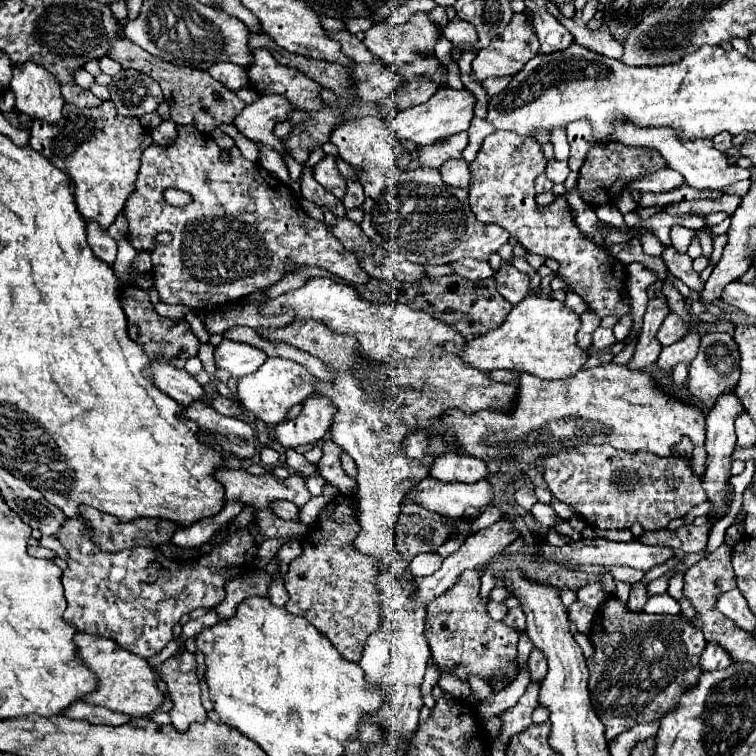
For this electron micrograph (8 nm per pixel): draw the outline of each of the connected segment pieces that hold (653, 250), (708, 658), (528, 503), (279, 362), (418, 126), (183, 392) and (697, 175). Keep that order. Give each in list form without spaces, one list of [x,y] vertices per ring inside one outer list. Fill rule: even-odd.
[[[644,232],[639,235],[638,239],[645,253],[651,256],[661,256],[663,246],[654,234],[651,234],[651,232]]]
[[[711,642],[705,646],[701,656],[701,668],[703,670],[721,670],[731,666],[731,658],[727,658],[725,650],[719,650],[719,646],[711,646]]]
[[[521,486],[521,488],[515,492],[513,500],[515,500],[515,504],[519,504],[519,506],[525,508],[525,510],[531,510],[533,504],[539,502],[537,496],[535,496],[535,492],[533,492],[533,488],[529,488],[529,486]]]
[[[267,358],[255,374],[243,376],[239,380],[237,396],[239,396],[239,402],[247,410],[251,410],[257,418],[261,418],[269,426],[275,426],[275,424],[279,424],[279,422],[285,420],[285,414],[287,414],[289,406],[303,402],[314,392],[312,385],[314,382],[314,376],[304,366],[284,358]],[[297,376],[301,376],[301,382],[296,385],[294,379]],[[281,380],[289,380],[289,382],[281,382]]]
[[[443,86],[437,90],[437,94],[433,98],[429,98],[429,102],[399,112],[393,120],[389,120],[389,126],[397,132],[399,140],[411,140],[419,146],[427,146],[437,140],[449,138],[451,134],[465,132],[471,126],[471,120],[475,116],[473,114],[475,104],[477,104],[477,98],[471,90],[467,90],[467,88],[453,90],[449,86]]]
[[[151,360],[153,382],[161,392],[169,394],[175,402],[189,406],[193,400],[205,400],[205,388],[185,370],[175,370],[167,360]]]
[[[615,122],[613,132],[611,132],[611,142],[623,142],[627,146],[647,146],[653,150],[659,150],[659,154],[663,154],[667,166],[671,170],[681,172],[681,176],[685,176],[687,184],[693,188],[715,188],[715,190],[723,190],[725,186],[739,182],[739,180],[749,180],[751,178],[751,170],[743,170],[739,166],[729,166],[727,164],[727,156],[719,150],[715,150],[711,140],[681,140],[679,134],[675,134],[675,130],[667,130],[663,128],[647,128],[643,130],[641,126],[631,126],[631,122]]]

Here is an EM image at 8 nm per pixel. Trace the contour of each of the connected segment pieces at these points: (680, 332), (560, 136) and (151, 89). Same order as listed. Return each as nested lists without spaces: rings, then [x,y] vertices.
[[[669,314],[657,334],[657,340],[661,342],[661,346],[671,346],[675,340],[681,340],[685,334],[689,332],[687,322],[683,322],[677,314]]]
[[[555,128],[551,134],[551,142],[554,146],[554,158],[557,160],[567,160],[569,158],[570,146],[565,130]]]
[[[121,70],[111,78],[107,88],[109,100],[123,116],[139,118],[147,112],[153,112],[159,106],[159,102],[163,102],[159,82],[135,70]]]

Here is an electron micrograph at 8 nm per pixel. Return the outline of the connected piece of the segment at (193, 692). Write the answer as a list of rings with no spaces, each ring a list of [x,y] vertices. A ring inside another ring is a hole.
[[[183,650],[177,656],[167,658],[155,670],[165,680],[167,694],[173,700],[173,708],[169,710],[169,716],[175,730],[185,732],[191,722],[205,722],[207,710],[201,704],[195,654]]]

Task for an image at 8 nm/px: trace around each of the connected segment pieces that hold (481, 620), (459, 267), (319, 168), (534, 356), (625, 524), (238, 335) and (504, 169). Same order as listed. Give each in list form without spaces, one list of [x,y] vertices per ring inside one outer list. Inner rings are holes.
[[[465,570],[447,594],[441,594],[427,606],[425,638],[431,648],[431,658],[439,670],[453,672],[463,680],[467,680],[467,674],[477,674],[479,678],[509,674],[509,670],[513,670],[513,660],[517,658],[517,630],[511,630],[487,614],[487,606],[479,600],[479,586],[477,572]]]
[[[463,258],[451,264],[451,268],[455,270],[455,274],[467,278],[467,280],[483,280],[483,278],[491,278],[497,274],[497,270],[493,270],[489,266],[489,262],[479,262],[473,258]]]
[[[325,156],[317,166],[313,166],[313,174],[315,174],[315,180],[323,184],[323,188],[333,192],[339,200],[345,196],[345,180],[341,178],[333,156]]]
[[[527,296],[519,306],[513,306],[507,320],[487,332],[485,336],[473,338],[463,348],[463,362],[475,370],[515,370],[539,376],[545,380],[561,380],[575,376],[589,360],[587,350],[577,346],[577,332],[581,328],[579,316],[565,306],[565,302],[549,300],[541,296]]]
[[[587,444],[543,458],[541,468],[551,494],[573,506],[589,526],[599,530],[629,530],[633,524],[641,524],[643,530],[659,530],[707,500],[687,458],[659,458],[647,452],[637,452],[635,458],[639,462],[611,446]]]
[[[249,326],[229,328],[223,336],[225,338],[231,338],[231,340],[235,340],[235,342],[247,342],[247,344],[251,344],[251,346],[257,346],[257,342],[259,342],[257,332],[255,332],[253,328],[249,328]]]
[[[493,132],[481,144],[477,158],[471,166],[471,186],[469,186],[469,206],[477,220],[483,224],[499,224],[511,236],[515,236],[527,252],[555,258],[559,262],[557,274],[567,282],[597,316],[625,316],[629,306],[623,302],[625,286],[625,266],[605,252],[601,246],[585,240],[577,224],[569,214],[567,194],[558,195],[545,210],[534,199],[534,181],[544,173],[547,160],[541,146],[533,138],[519,138],[511,132]]]

